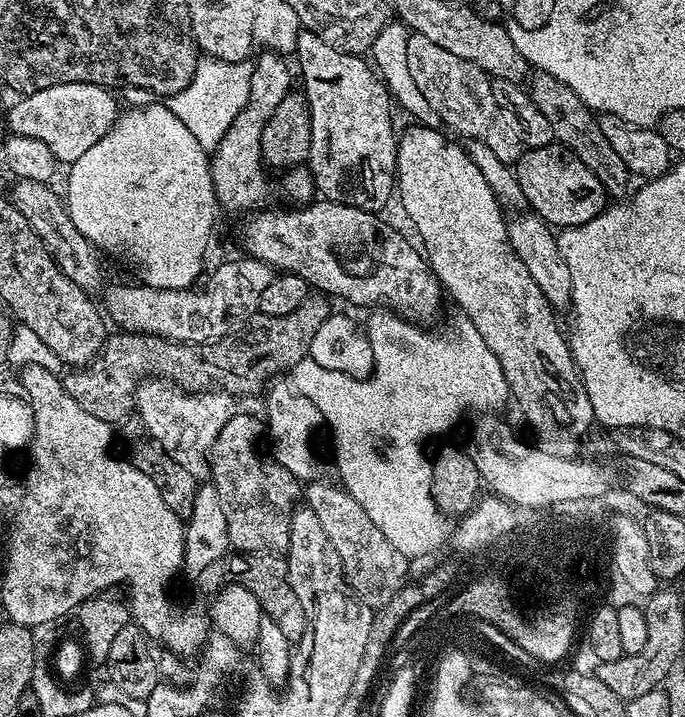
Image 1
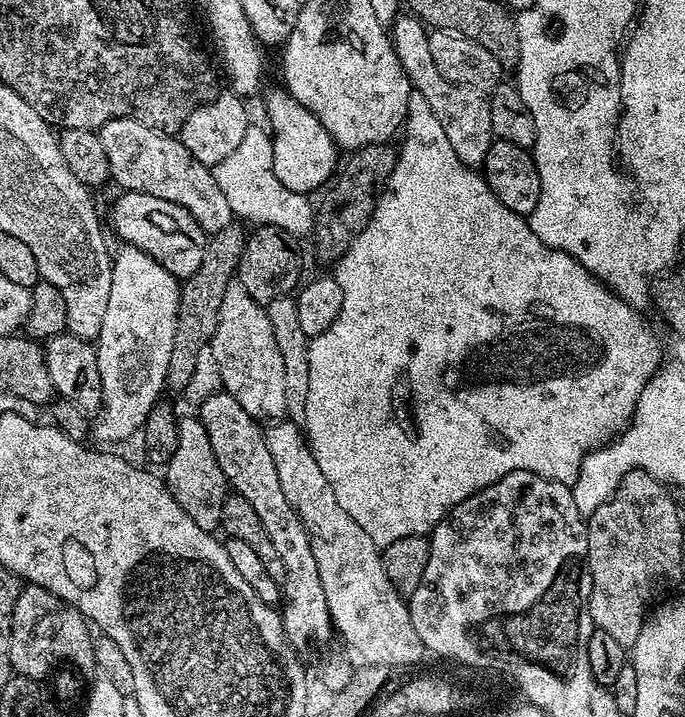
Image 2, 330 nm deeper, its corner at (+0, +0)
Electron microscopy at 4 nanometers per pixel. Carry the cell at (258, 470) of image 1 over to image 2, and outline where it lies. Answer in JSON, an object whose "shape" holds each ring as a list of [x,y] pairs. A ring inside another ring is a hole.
{"shape":[[[181,415],[177,419],[177,449],[169,457],[162,472],[162,479],[167,484],[174,502],[190,514],[202,530],[215,533],[220,528],[222,506],[230,495],[230,485],[226,474],[222,474],[222,466],[218,466],[218,458],[214,458],[214,449],[210,447],[210,438],[206,438],[206,426],[202,426],[199,415]]]}

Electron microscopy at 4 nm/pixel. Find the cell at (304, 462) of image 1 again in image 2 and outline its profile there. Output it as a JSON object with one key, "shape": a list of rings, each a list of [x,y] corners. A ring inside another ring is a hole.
{"shape":[[[238,282],[226,286],[226,295],[222,297],[222,310],[218,310],[218,326],[212,335],[210,347],[214,362],[218,362],[218,370],[222,374],[223,391],[229,392],[242,405],[242,410],[246,410],[246,414],[250,414],[257,422],[275,422],[285,415],[286,389],[282,354],[278,350],[278,341],[274,339],[274,330],[270,327],[265,305],[250,298],[250,294],[246,294],[246,286]]]}

